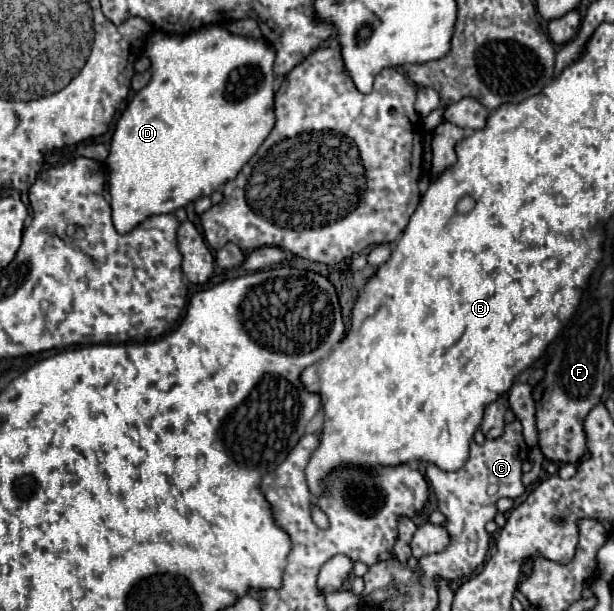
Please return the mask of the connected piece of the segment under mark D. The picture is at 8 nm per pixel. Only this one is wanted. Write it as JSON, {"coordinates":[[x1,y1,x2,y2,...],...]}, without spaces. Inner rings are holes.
{"coordinates":[[218,24,204,26,198,32,186,35,169,35,156,32,146,42,146,56,150,58,152,80,150,80,150,84,146,88,142,88,132,98,132,102,126,108,126,112,122,112,120,120,116,122,116,130,114,130,112,144,110,144,110,154,108,154,108,166,110,166,110,182,108,184,110,184,112,222,114,228,118,232,122,232,122,234,130,232,142,220,146,220,146,218,150,218,154,214,174,212,176,208,182,208,182,206,186,206,190,202,196,202,202,196,210,196,222,184,234,180,234,176,238,176,242,166,250,160,250,156,254,156,254,152,260,148,260,144,266,140,266,136,272,132,272,128,276,124,276,116,274,116,274,88,272,88,272,84,274,84,272,64,274,64,276,52,264,38,256,40,256,38,238,36,238,34,228,32,224,26,218,26]]}

